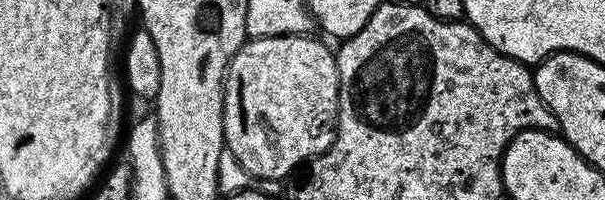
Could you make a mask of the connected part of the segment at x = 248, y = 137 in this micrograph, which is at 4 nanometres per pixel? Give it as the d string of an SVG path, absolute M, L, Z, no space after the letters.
M285 35L282 37L254 37L245 40L244 46L234 54L228 64L224 76L224 143L227 152L231 153L234 160L247 171L249 178L260 181L276 181L279 177L287 175L291 169L296 169L300 164L311 162L312 158L325 153L334 143L336 138L336 117L340 113L340 80L336 66L336 54L327 49L318 38L313 35Z

